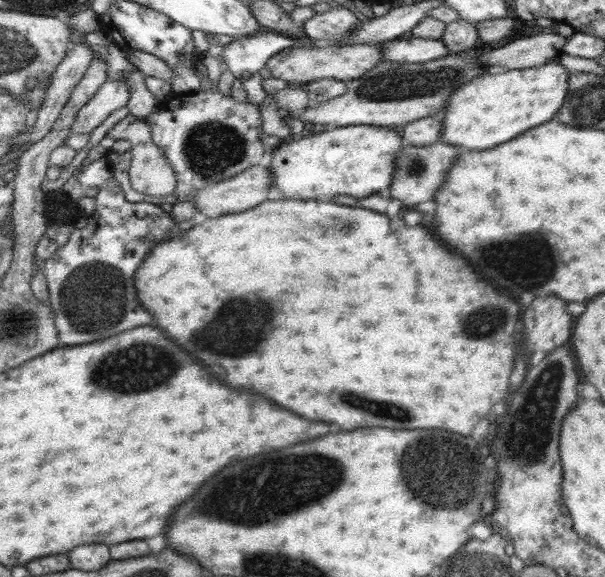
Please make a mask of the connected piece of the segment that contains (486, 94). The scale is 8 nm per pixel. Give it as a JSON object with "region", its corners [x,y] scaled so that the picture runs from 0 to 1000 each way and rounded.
{"region":[[[919,106],[785,132],[750,154],[731,192],[726,244],[764,260],[802,260],[912,206],[931,179],[940,123]]]}

